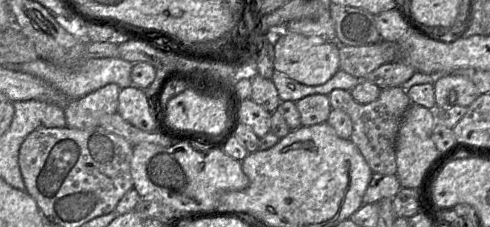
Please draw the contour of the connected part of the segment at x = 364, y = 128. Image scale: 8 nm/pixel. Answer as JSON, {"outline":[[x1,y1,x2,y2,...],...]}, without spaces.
{"outline":[[402,87,382,89,377,100,361,105,351,96,350,91,335,89,329,95,332,109,342,110,350,117,353,125,350,140,359,149,373,173,396,175,396,139,407,109,412,104]]}

